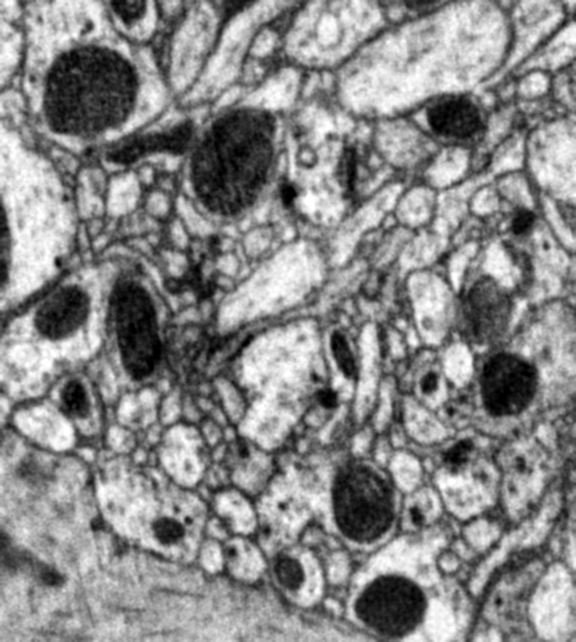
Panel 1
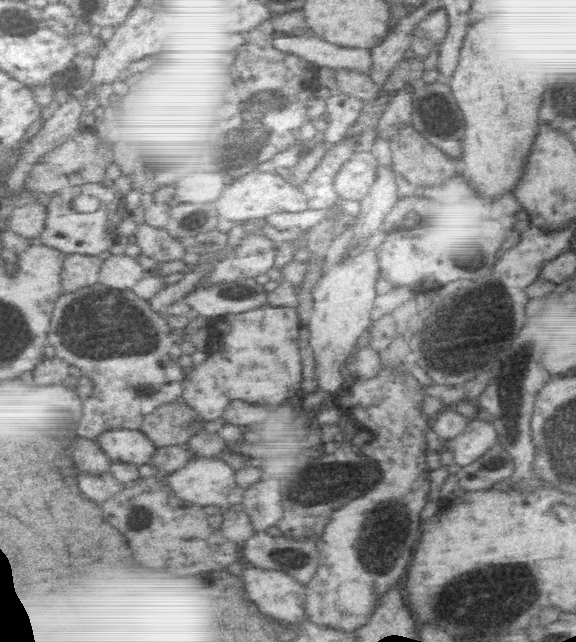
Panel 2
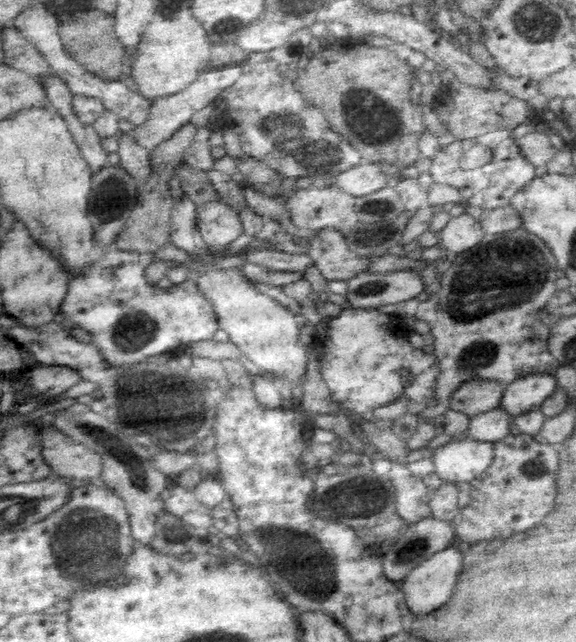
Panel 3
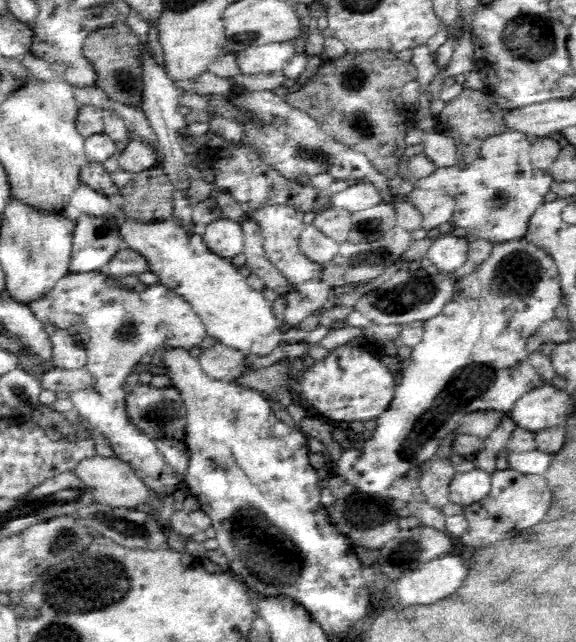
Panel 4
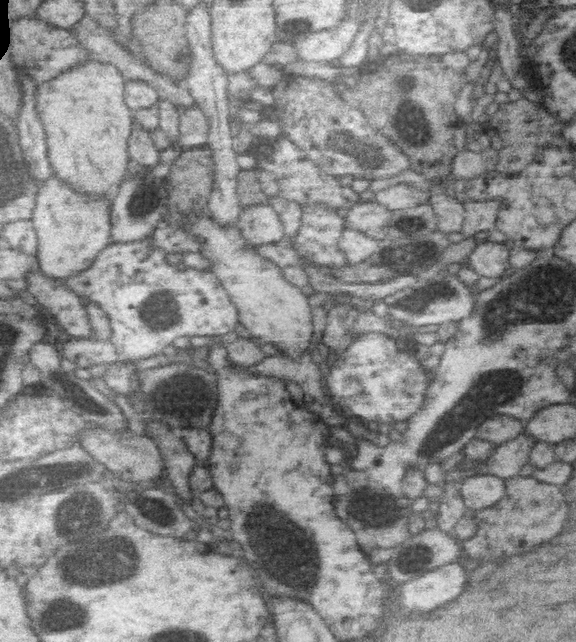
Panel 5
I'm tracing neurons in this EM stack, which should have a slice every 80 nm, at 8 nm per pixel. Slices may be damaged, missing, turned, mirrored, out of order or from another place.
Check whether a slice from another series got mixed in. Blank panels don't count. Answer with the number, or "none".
none

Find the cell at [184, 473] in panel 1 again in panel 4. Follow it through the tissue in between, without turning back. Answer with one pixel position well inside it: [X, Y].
[467, 488]

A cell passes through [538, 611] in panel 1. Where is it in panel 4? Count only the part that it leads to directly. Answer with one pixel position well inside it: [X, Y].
[540, 120]

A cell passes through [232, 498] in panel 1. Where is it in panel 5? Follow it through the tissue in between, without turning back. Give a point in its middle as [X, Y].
[555, 424]

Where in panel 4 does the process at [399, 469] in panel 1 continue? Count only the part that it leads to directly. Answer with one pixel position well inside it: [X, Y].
[448, 253]

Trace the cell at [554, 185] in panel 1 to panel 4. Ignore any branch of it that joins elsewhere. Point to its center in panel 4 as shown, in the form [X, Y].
[192, 31]

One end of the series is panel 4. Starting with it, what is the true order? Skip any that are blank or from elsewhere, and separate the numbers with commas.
4, 5, 3, 2, 1

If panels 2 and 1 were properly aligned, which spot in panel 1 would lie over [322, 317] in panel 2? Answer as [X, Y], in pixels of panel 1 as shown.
[296, 292]

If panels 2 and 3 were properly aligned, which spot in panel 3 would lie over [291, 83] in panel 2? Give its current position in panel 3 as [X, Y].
[241, 112]

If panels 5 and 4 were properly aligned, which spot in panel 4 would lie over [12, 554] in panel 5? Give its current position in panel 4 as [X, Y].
[2, 588]

